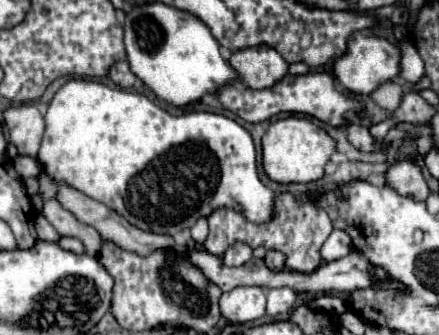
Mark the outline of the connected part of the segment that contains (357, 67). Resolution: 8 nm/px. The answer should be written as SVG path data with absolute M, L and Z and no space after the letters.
M354 32L348 38L348 50L334 62L334 76L354 94L372 94L386 82L392 82L400 76L400 50L380 36L366 36L364 32Z

